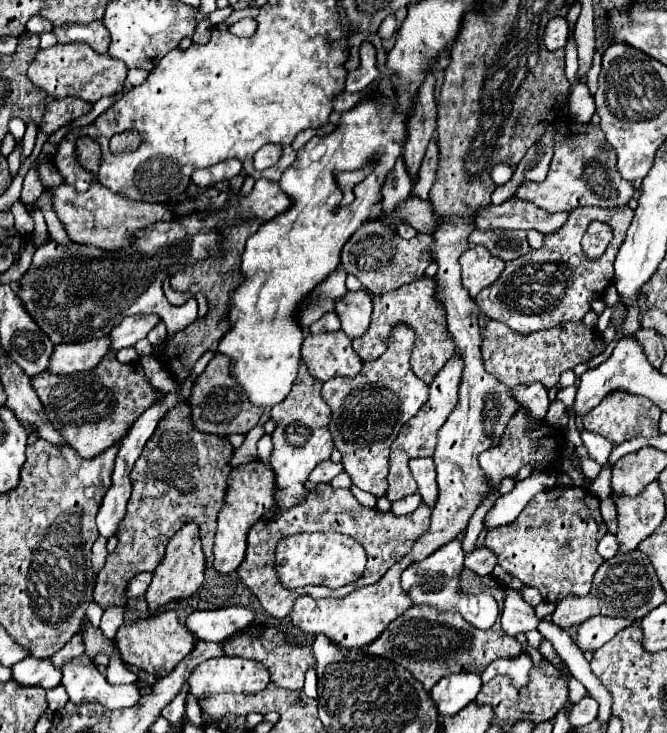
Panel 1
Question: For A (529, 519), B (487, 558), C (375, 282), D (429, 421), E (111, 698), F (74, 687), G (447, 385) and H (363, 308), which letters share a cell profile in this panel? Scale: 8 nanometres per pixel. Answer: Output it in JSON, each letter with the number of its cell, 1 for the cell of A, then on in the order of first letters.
{"A":1,"B":2,"C":3,"D":4,"E":5,"F":5,"G":4,"H":6}

